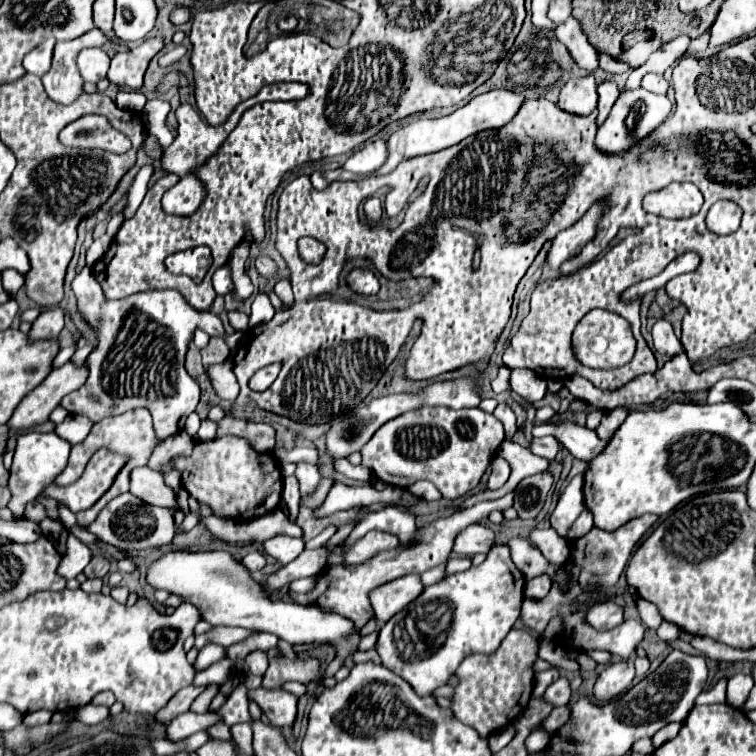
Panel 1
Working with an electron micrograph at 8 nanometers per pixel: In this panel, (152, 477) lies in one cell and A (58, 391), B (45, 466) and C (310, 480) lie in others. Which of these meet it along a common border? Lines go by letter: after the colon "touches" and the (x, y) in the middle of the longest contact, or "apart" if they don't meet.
A: apart
B: apart
C: apart

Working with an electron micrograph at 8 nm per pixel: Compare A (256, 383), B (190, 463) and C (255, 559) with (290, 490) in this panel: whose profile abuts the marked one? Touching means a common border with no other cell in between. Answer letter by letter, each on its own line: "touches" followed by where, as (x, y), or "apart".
A: apart
B: touches (282, 488)
C: apart

